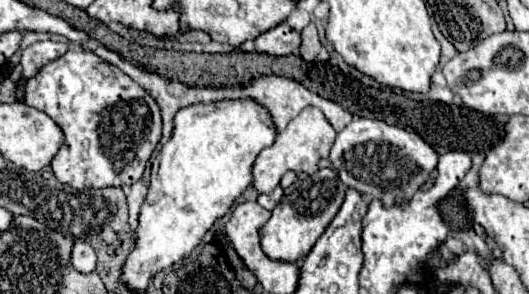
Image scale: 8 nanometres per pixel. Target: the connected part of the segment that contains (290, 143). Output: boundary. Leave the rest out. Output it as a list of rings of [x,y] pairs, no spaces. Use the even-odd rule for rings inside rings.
[[[312,105],[304,107],[302,113],[298,117],[294,117],[284,131],[278,133],[276,143],[258,155],[258,159],[254,163],[254,173],[252,173],[254,187],[258,189],[258,193],[274,191],[274,187],[278,187],[280,179],[288,171],[314,175],[318,171],[318,161],[322,157],[330,155],[330,149],[334,145],[336,135],[338,133],[334,131],[334,127],[328,123],[328,119],[324,117],[324,113],[318,107],[312,107]]]

